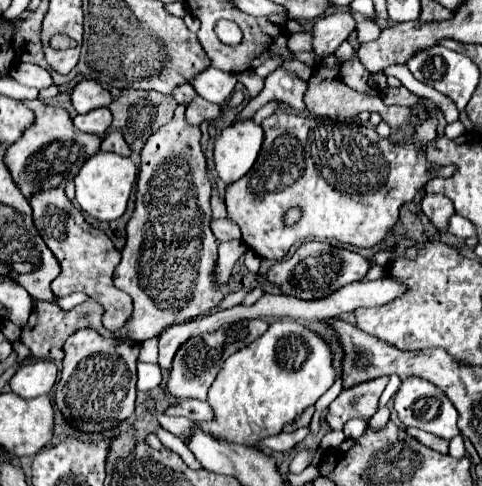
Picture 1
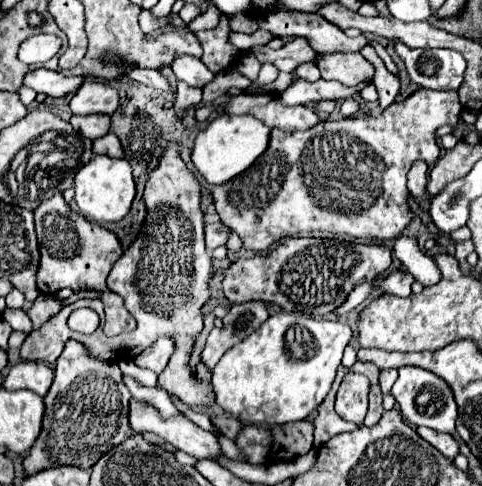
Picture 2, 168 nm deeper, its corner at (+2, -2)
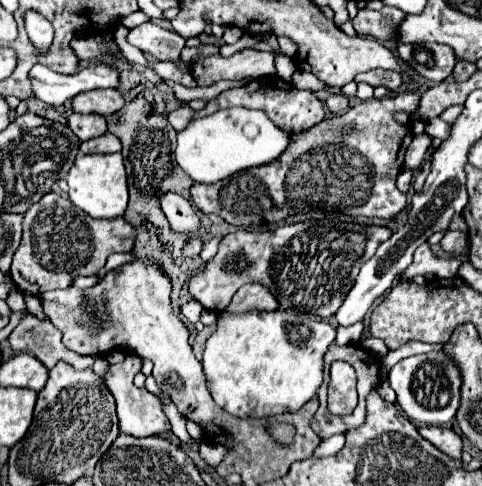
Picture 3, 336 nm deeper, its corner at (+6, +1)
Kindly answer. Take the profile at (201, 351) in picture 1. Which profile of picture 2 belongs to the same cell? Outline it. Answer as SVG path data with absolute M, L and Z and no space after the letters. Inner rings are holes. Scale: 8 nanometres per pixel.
M254 300L254 302L244 302L244 304L232 306L228 310L228 314L222 318L224 326L214 328L208 334L208 342L202 352L202 362L208 368L214 368L216 362L220 360L220 356L228 348L232 348L234 344L238 344L240 340L250 336L250 332L254 332L266 318L268 318L268 310L266 310L264 302Z

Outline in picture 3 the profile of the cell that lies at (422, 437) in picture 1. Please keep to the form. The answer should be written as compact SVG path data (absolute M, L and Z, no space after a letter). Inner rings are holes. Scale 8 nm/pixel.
M420 427L418 433L452 459L460 459L462 439L448 427Z

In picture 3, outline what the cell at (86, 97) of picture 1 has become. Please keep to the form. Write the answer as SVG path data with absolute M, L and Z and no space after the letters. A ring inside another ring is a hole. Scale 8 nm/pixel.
M94 89L88 93L80 93L72 99L72 109L76 113L98 113L104 117L120 111L122 105L124 99L116 89Z

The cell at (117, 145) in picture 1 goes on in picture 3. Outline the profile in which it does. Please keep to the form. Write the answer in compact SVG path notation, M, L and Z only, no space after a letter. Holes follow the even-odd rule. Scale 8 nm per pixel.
M104 133L102 137L80 143L80 153L118 153L120 149L120 139L116 139L112 133Z

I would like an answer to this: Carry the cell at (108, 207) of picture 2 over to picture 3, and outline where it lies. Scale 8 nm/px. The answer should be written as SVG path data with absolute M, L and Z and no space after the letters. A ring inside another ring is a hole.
M78 155L70 173L66 175L70 187L70 201L80 207L84 213L96 219L114 219L122 217L128 205L128 179L122 163L122 155Z

